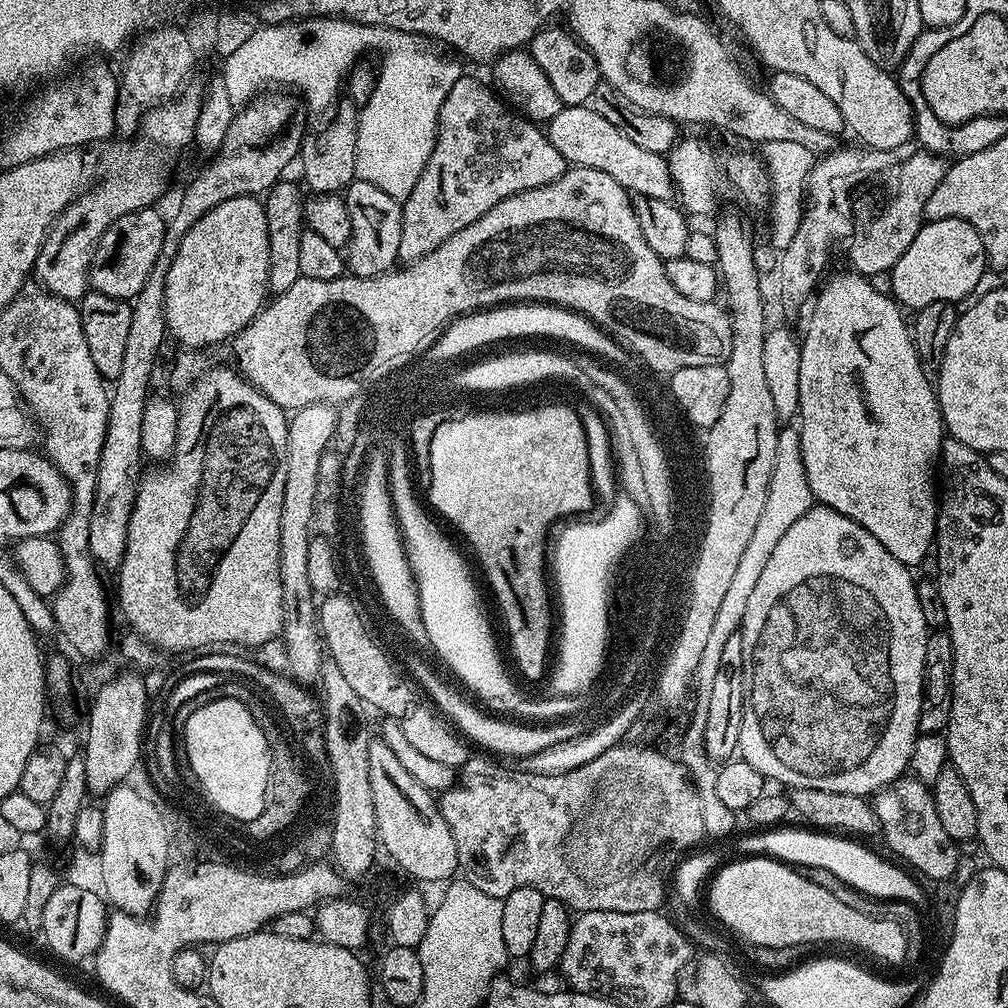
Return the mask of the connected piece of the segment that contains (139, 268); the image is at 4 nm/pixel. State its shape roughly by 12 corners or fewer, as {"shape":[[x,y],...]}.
{"shape":[[120,216],[92,256],[91,291],[129,302],[150,277],[166,220]]}

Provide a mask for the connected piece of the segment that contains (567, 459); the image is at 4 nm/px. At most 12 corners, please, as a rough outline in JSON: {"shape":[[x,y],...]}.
{"shape":[[574,410],[444,424],[429,505],[480,548],[523,679],[548,531],[594,505]]}

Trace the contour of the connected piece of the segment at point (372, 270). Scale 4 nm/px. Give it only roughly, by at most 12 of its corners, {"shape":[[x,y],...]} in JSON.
{"shape":[[353,180],[343,197],[346,268],[382,276],[400,260],[402,204]]}

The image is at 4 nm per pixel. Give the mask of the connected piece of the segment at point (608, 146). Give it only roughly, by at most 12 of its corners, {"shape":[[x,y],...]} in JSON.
{"shape":[[564,106],[548,140],[630,194],[672,200],[667,159],[590,106]]}

